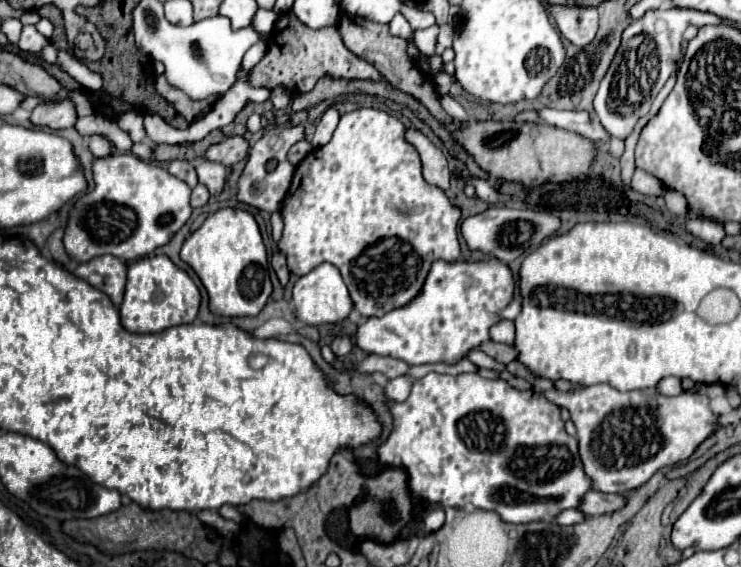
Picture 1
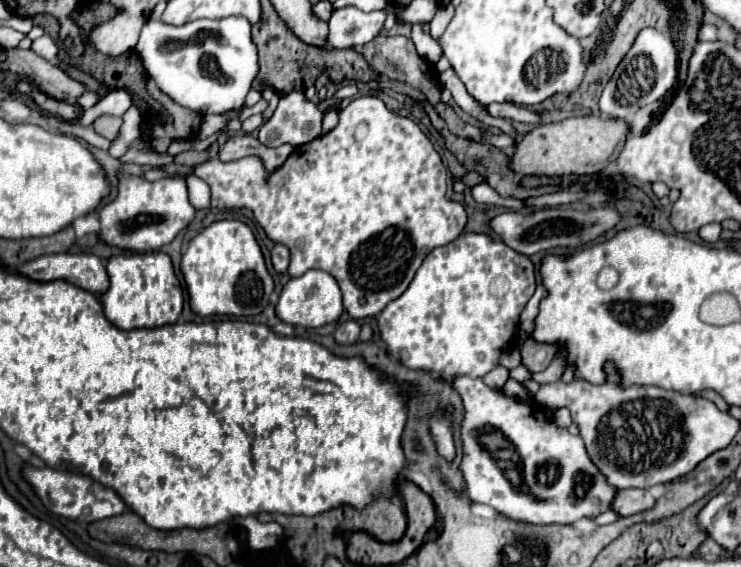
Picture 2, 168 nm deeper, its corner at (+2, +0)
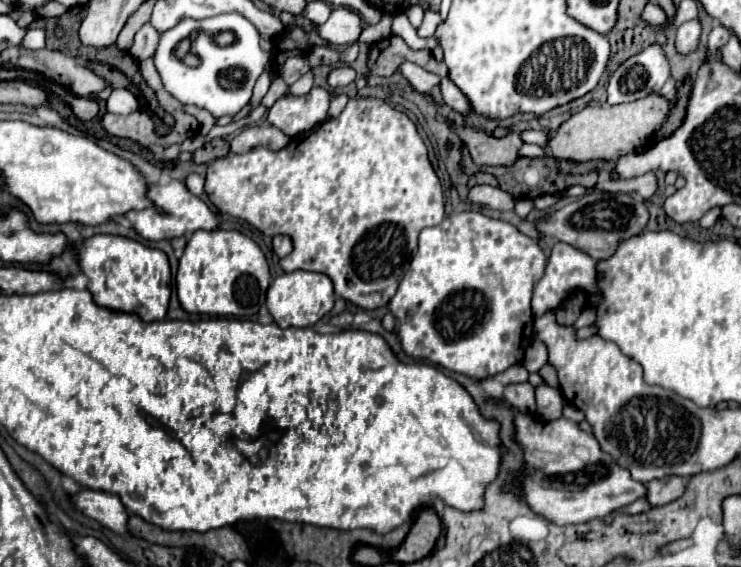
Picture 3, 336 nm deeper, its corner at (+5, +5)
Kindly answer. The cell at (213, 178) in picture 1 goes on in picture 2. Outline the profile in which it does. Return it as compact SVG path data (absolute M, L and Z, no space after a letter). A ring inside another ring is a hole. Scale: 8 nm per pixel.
M357 97L357 99L353 99L339 113L339 125L333 131L313 139L311 143L305 143L305 145L297 147L289 155L289 159L279 169L275 169L275 171L267 171L259 157L243 157L243 159L229 161L229 163L223 163L219 159L209 159L209 161L197 165L193 169L193 175L201 177L211 187L211 205L213 207L219 207L219 209L249 207L253 211L255 219L259 221L259 225L265 229L267 237L273 239L275 243L281 243L281 245L289 247L289 253L291 253L289 275L291 277L301 277L309 269L321 269L321 271L331 273L339 281L339 287L341 287L341 293L343 293L343 305L345 305L347 313L353 319L375 317L375 315L379 315L385 309L385 305L389 301L401 297L405 293L405 289L409 287L409 283L413 281L413 277L415 277L419 265L423 263L423 259L427 257L427 253L431 253L431 249L435 249L435 247L443 247L443 245L455 241L463 233L465 223L467 223L465 207L461 203L455 203L455 201L447 199L447 195L445 195L447 171L445 171L443 163L441 163L439 153L431 145L431 141L423 135L423 131L411 119L397 117L395 113L391 113L379 97Z

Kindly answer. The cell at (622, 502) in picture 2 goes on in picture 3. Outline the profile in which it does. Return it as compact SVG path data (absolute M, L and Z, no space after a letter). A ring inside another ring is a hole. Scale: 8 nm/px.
M666 476L664 480L652 480L646 484L648 488L648 500L654 506L668 504L676 498L680 498L686 490L686 480L682 476Z

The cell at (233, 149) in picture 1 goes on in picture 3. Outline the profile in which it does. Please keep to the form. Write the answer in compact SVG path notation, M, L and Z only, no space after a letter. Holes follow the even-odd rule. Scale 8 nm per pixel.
M272 124L248 126L230 142L230 152L244 154L244 152L256 150L260 146L268 148L268 150L282 150L288 144L288 140L290 138Z

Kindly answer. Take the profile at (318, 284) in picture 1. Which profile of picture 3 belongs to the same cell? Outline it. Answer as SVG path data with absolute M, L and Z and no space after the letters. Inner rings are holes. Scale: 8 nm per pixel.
M294 270L294 272L282 274L270 284L268 296L266 296L266 306L268 306L268 312L272 314L274 322L280 328L314 326L334 306L332 280L326 274L306 272L306 270Z

